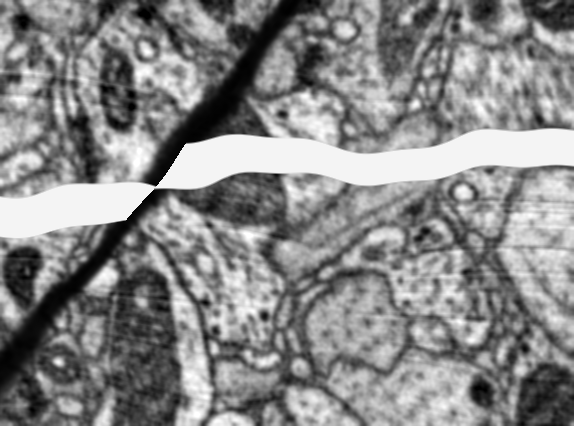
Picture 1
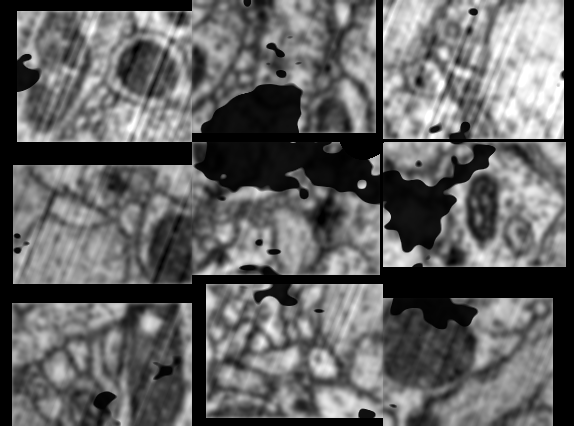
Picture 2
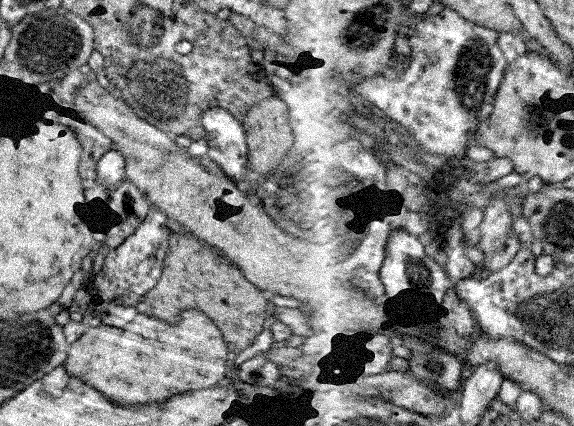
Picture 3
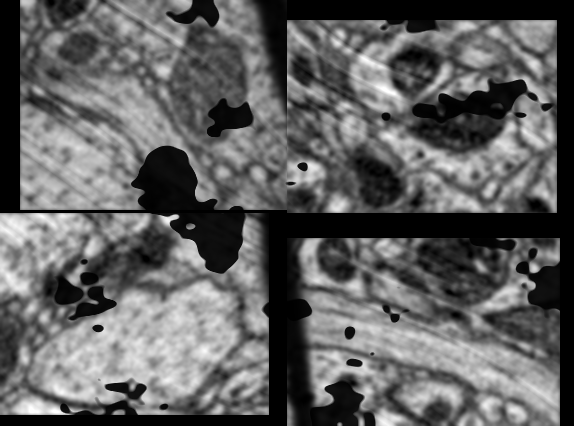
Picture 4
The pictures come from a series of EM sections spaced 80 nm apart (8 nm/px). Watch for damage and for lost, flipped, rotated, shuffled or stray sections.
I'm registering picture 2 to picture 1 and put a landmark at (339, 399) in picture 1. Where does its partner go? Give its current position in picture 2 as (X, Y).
(358, 390)

